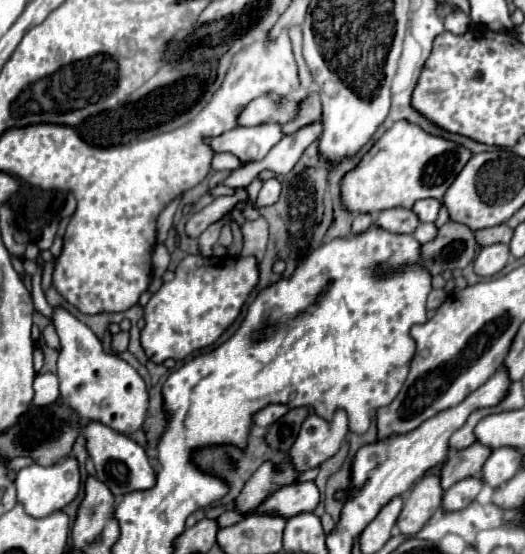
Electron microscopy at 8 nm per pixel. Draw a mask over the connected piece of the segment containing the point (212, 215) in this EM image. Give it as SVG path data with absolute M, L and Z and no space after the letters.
M235 188L235 192L231 196L217 196L209 206L205 206L203 210L195 212L189 220L187 220L187 234L191 238L197 238L207 226L215 224L217 220L225 218L229 212L235 210L235 206L239 202L249 202L249 194L245 188Z

